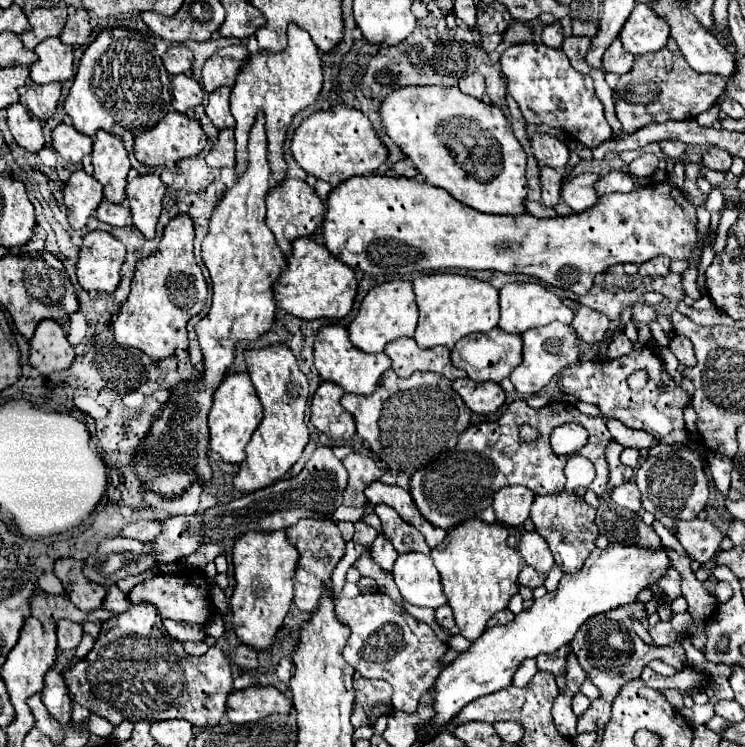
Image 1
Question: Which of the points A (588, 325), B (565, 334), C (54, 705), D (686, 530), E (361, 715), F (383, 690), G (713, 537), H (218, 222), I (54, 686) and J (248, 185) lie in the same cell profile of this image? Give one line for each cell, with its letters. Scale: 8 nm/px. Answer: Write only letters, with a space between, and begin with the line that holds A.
A
B
C I
D G
E F
H J

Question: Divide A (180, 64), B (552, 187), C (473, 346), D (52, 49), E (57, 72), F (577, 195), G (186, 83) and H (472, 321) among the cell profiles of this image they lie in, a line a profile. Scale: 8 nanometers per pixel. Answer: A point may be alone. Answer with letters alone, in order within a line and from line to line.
A
B
C
D E
F
G
H

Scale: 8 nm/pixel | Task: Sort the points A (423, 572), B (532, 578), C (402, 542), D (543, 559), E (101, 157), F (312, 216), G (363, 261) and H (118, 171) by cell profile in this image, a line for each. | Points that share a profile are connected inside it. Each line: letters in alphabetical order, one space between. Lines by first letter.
A
B
C
D
E H
F
G

